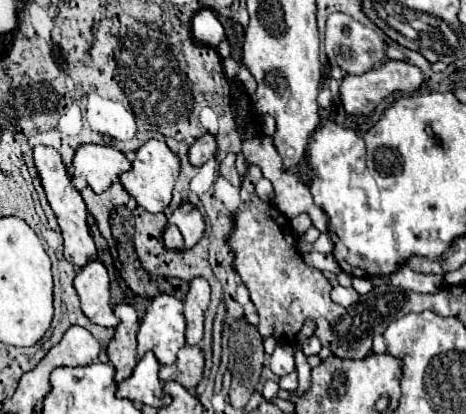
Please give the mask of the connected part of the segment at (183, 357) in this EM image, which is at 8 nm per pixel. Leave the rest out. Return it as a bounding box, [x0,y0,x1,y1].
[159,345,205,389]

